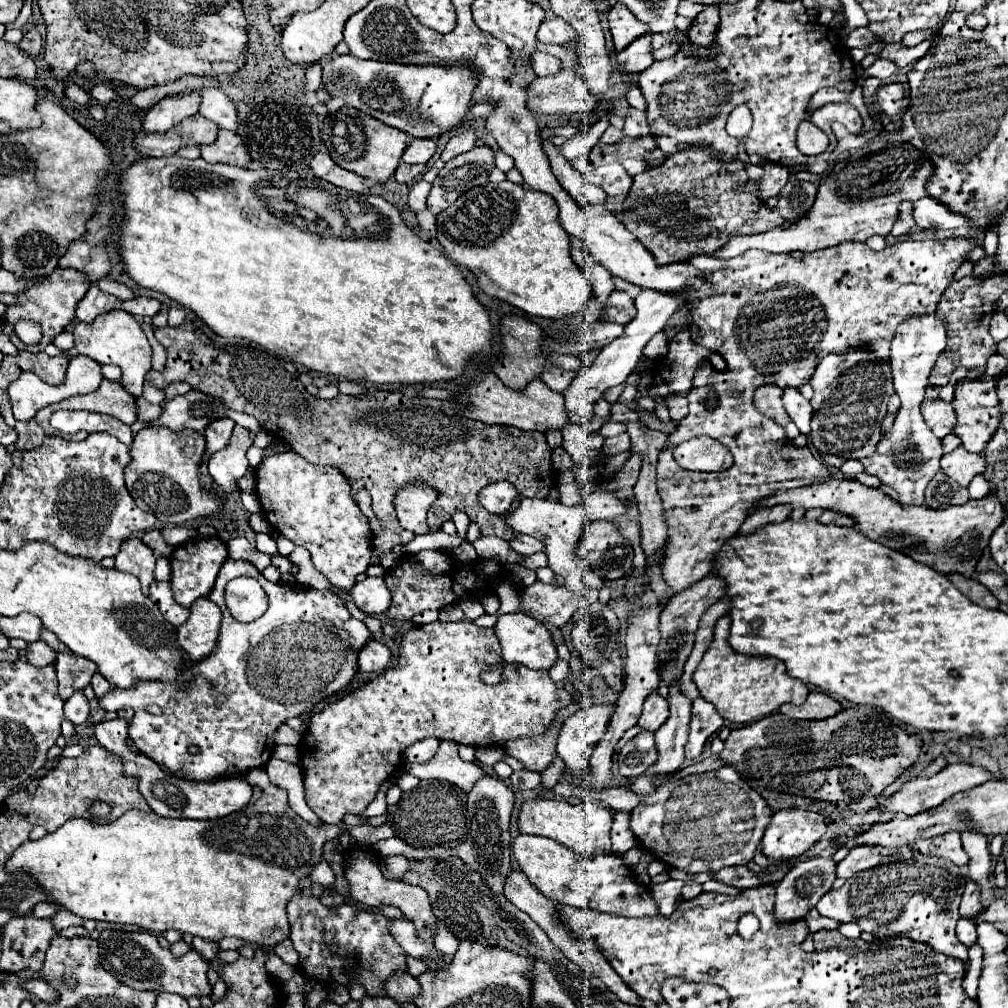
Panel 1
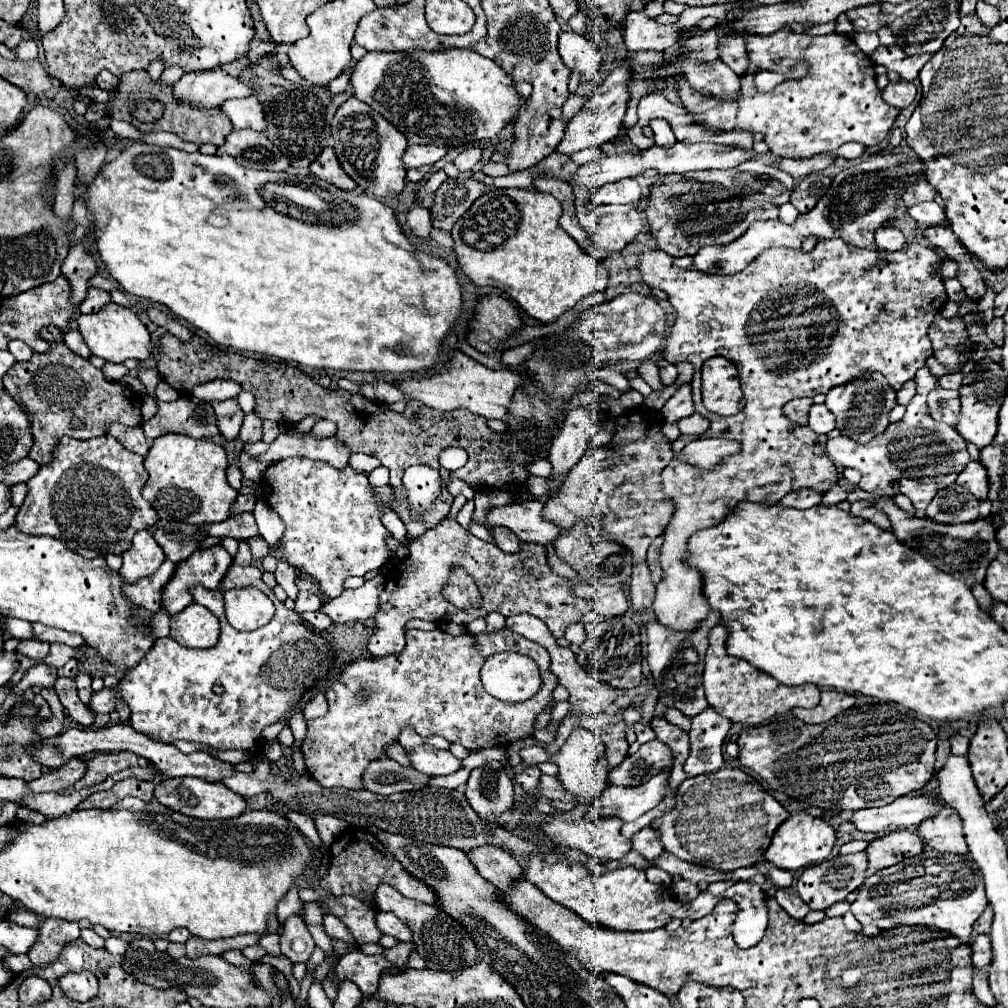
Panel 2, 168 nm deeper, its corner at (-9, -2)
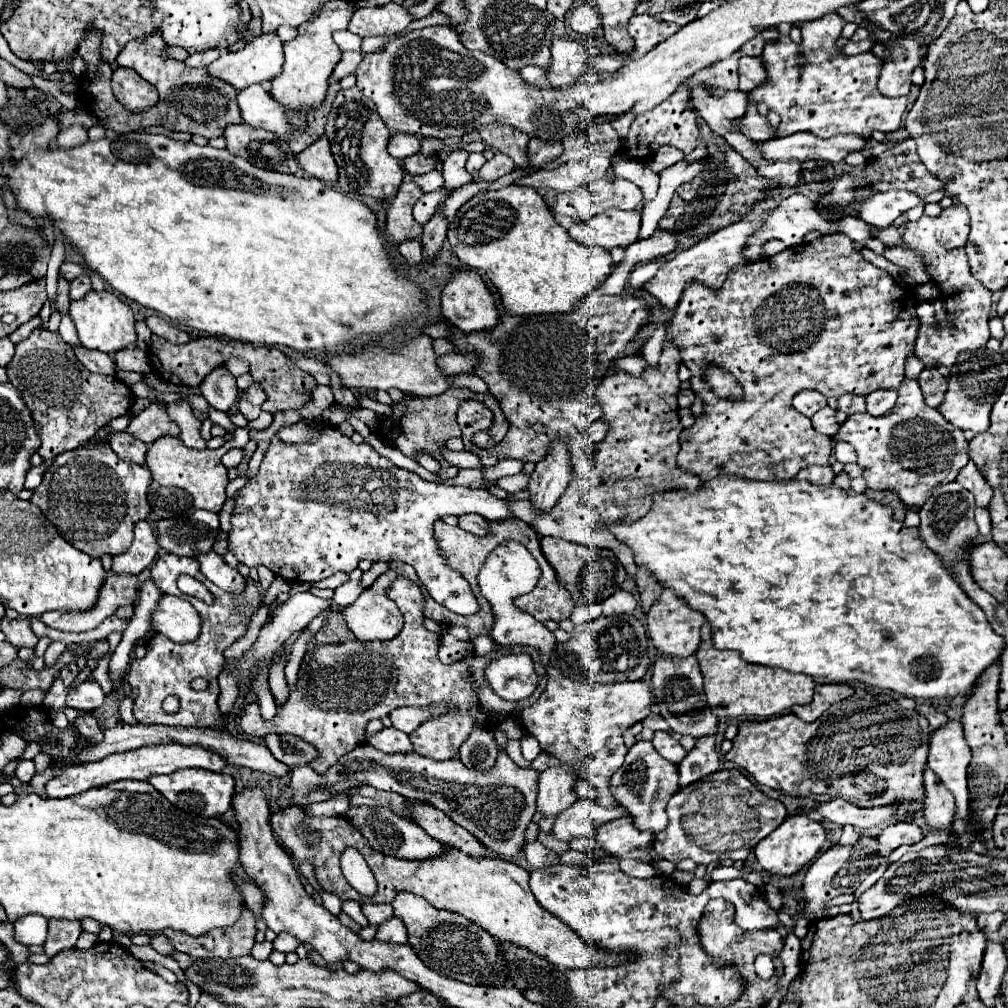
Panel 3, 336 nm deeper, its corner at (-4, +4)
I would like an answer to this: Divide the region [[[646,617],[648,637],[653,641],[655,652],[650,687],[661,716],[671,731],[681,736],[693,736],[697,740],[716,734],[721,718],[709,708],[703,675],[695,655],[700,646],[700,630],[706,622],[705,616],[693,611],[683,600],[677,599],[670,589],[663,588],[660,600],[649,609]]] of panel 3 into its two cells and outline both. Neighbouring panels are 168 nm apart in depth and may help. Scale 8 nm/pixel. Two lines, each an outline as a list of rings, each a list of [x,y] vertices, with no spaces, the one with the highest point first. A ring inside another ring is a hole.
[[[663,588],[660,600],[657,600],[649,609],[646,617],[648,637],[653,641],[655,653],[680,659],[687,659],[696,653],[698,646],[700,646],[701,625],[706,622],[706,618],[700,612],[689,608],[683,600],[677,599],[677,596],[670,589]]]
[[[655,653],[654,664],[651,668],[653,674],[650,687],[652,687],[654,701],[657,702],[661,716],[669,724],[673,733],[693,736],[697,740],[718,732],[721,718],[718,718],[709,708],[704,691],[703,675],[701,675],[695,654],[687,659],[680,659]]]

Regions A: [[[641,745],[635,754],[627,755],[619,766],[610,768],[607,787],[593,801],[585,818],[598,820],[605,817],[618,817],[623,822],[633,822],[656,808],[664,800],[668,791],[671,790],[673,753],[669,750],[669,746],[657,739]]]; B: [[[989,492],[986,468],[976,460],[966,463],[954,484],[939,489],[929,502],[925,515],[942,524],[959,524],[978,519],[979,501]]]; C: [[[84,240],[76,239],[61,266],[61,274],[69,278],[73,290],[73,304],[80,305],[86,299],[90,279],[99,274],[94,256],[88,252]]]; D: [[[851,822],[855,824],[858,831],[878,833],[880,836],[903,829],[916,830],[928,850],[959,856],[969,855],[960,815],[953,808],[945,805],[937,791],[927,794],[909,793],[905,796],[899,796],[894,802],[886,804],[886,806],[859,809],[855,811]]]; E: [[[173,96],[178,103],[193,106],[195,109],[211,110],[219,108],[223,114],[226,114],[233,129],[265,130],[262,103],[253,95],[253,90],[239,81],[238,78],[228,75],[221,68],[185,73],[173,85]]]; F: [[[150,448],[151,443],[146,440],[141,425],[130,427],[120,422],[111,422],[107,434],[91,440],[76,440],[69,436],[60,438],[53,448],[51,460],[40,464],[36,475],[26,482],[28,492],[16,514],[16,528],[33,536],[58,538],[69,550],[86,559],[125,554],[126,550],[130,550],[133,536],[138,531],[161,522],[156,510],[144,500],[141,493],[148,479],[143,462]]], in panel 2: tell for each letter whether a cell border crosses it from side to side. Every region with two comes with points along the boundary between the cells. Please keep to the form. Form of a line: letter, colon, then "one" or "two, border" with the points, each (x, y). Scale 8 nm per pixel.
A: two, border (671, 764), (668, 764), (637, 785), (608, 784)
B: two, border (954, 483), (965, 487), (979, 500)
C: one
D: two, border (944, 804), (939, 812), (926, 818), (916, 829)
E: two, border (252, 95), (230, 97), (218, 107)
F: two, border (107, 433), (115, 437), (127, 449), (139, 453), (143, 457)

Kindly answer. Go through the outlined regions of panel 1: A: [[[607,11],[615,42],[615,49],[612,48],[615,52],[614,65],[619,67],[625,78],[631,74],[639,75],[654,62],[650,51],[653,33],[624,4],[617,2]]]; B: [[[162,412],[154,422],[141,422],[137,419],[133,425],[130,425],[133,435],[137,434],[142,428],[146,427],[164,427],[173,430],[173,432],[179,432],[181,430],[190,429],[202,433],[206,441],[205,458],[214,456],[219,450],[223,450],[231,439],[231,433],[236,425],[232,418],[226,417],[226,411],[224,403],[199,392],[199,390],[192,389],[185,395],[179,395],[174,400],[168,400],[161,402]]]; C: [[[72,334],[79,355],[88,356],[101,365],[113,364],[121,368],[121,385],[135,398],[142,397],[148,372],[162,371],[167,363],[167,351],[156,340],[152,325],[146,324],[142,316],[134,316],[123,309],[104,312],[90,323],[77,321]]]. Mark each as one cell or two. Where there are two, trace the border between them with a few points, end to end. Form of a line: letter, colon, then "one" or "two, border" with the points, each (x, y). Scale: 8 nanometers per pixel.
A: two, border (649, 33), (640, 35), (622, 50), (615, 52)
B: two, border (225, 417), (222, 416), (214, 419), (204, 428), (202, 433)
C: two, border (135, 316), (151, 347), (150, 365), (152, 370)

